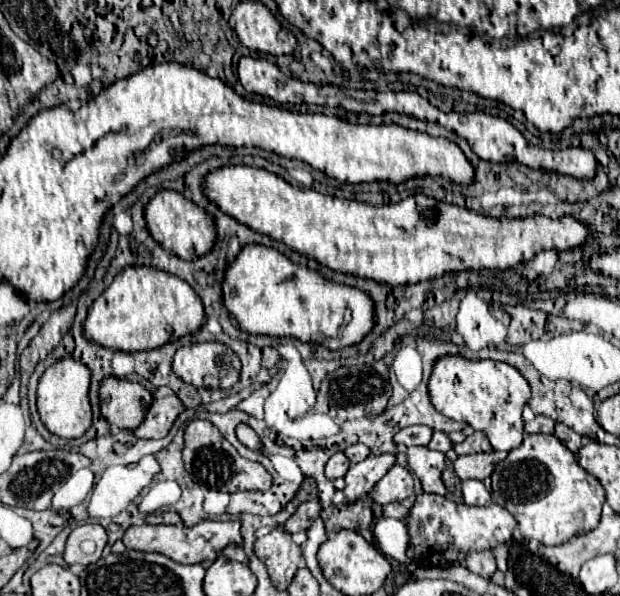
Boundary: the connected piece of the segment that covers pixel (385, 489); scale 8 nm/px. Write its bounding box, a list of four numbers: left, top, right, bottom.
[368,463,414,505]

